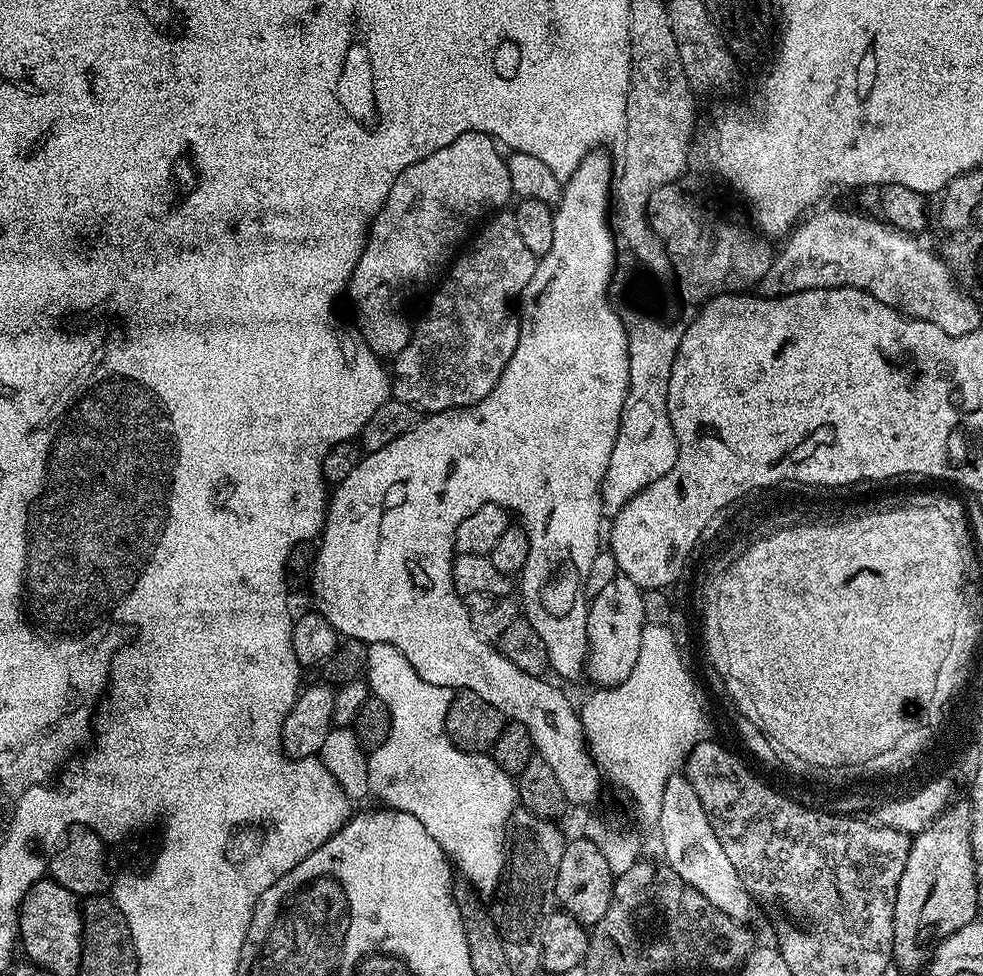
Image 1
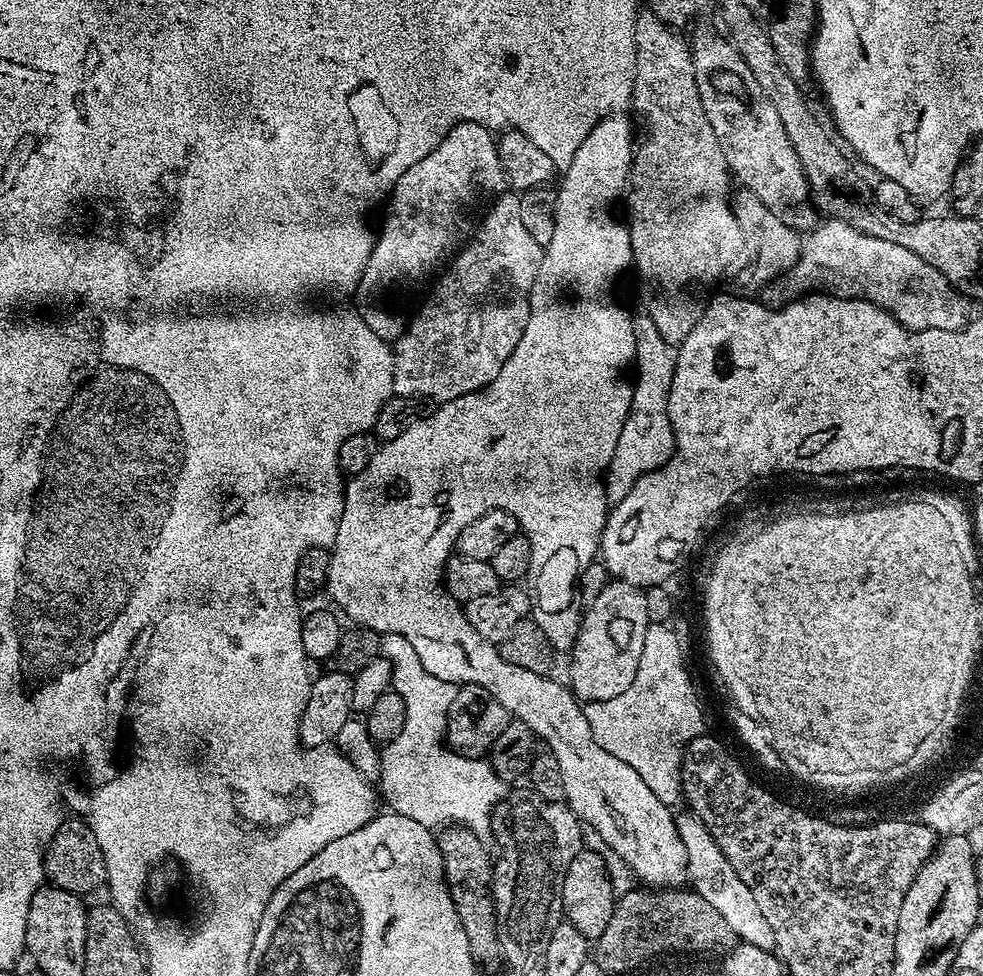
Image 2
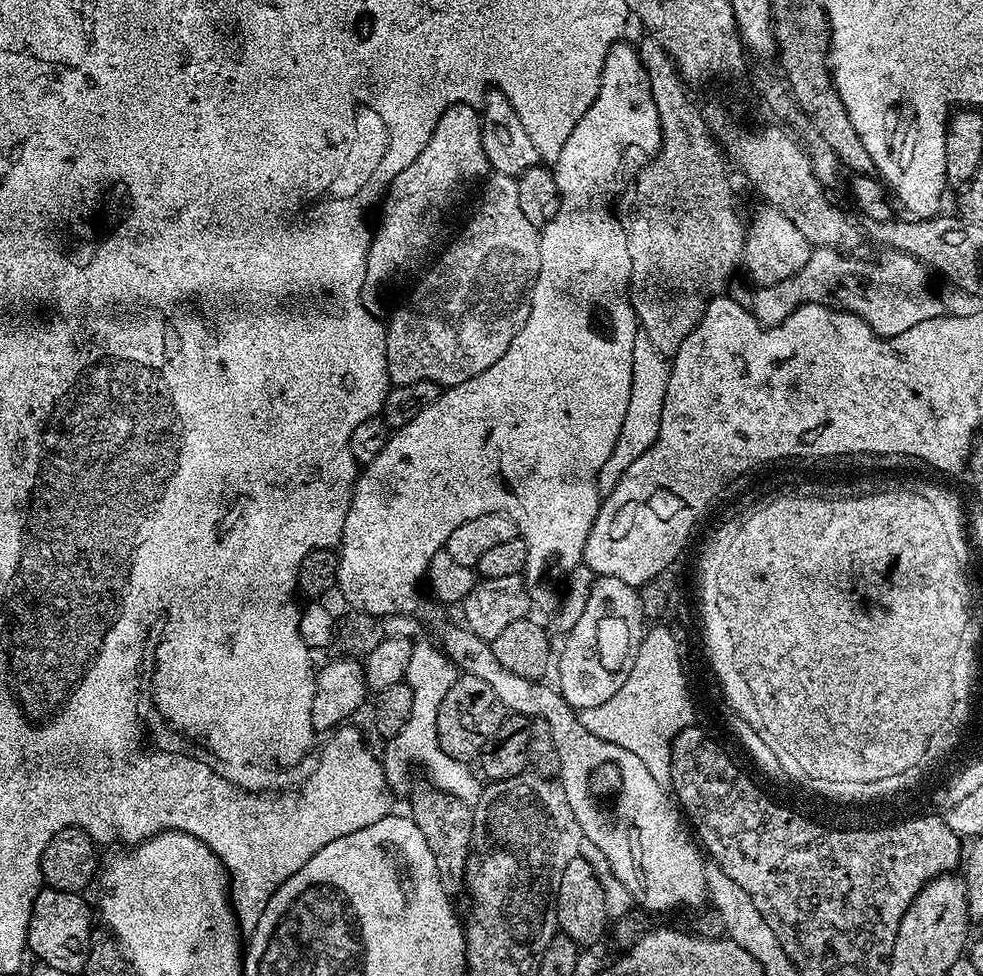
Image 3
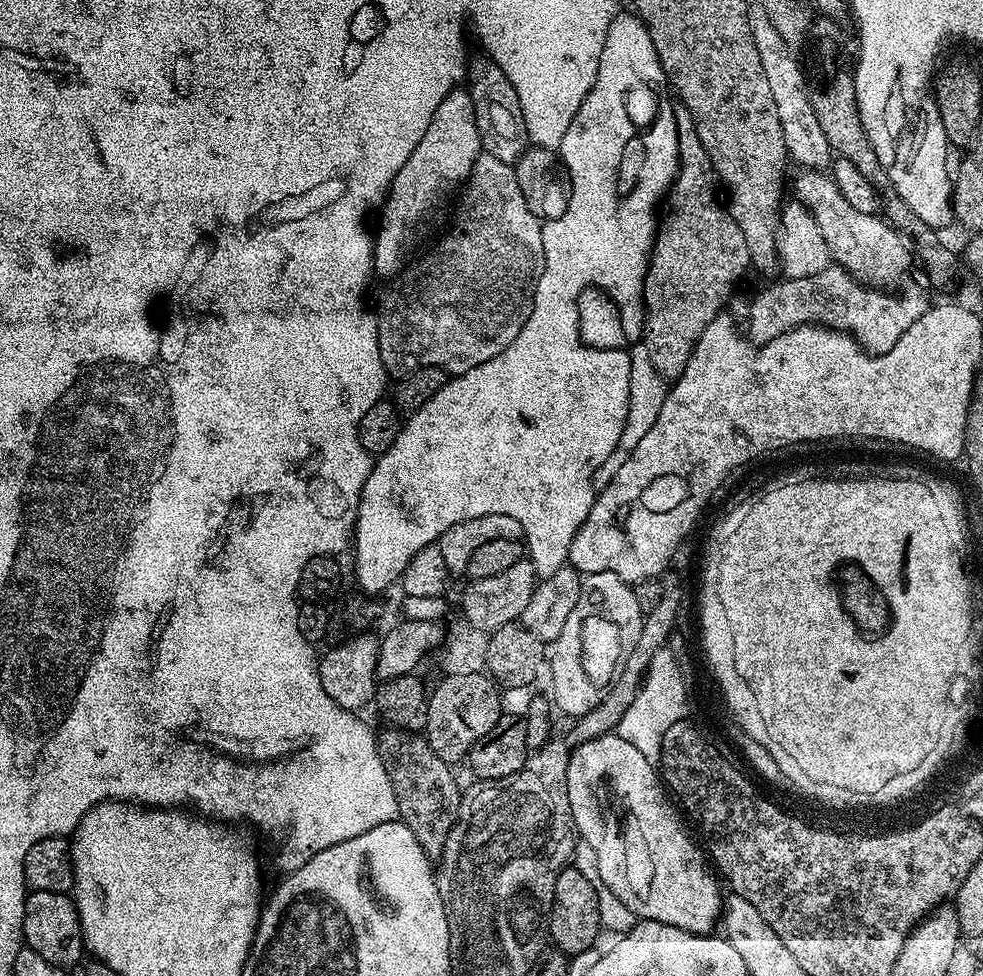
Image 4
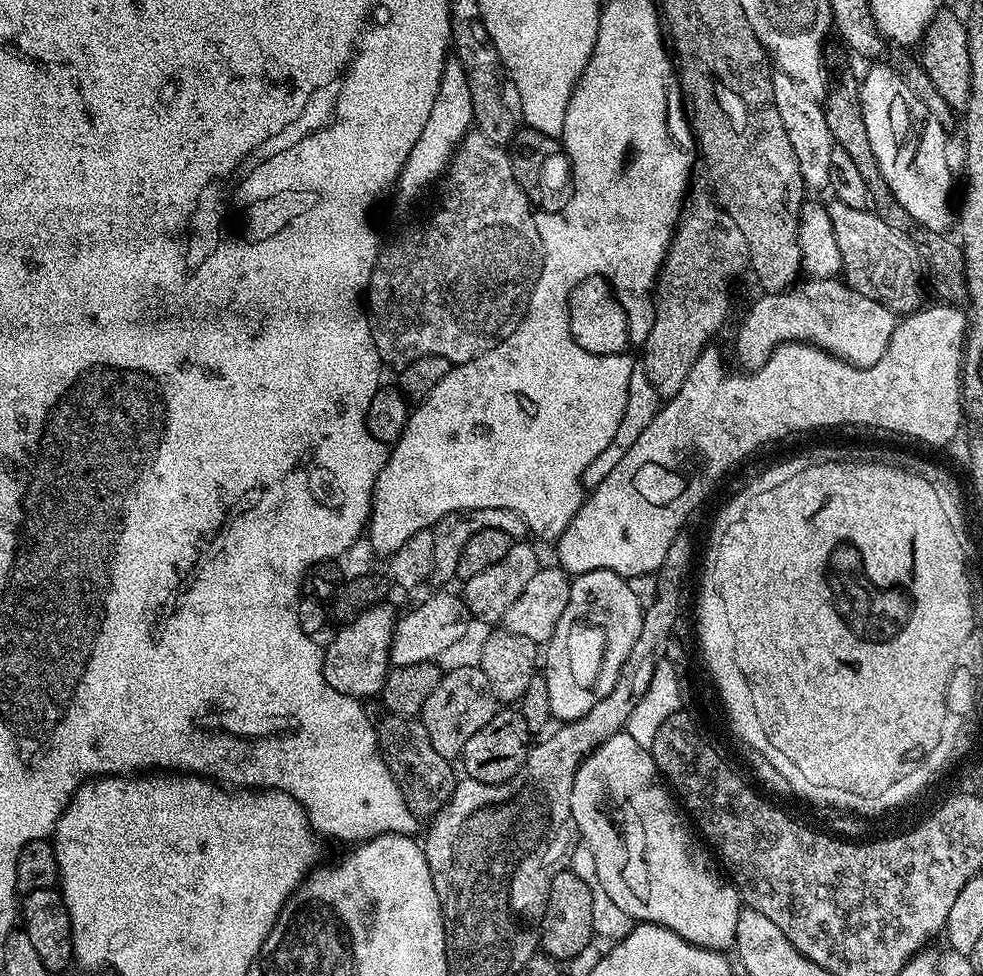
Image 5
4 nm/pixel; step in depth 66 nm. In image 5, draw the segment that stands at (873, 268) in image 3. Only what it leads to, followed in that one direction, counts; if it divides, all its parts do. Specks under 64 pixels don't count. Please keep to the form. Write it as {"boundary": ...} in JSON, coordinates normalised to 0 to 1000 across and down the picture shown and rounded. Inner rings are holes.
{"boundary":[[[822,285],[819,288],[819,291],[811,290],[801,299],[773,301],[773,304],[766,309],[765,317],[758,322],[757,329],[749,340],[749,365],[758,373],[756,376],[761,379],[771,378],[784,367],[788,357],[807,350],[836,357],[846,365],[858,369],[859,372],[868,373],[871,377],[884,377],[892,373],[905,355],[905,346],[914,331],[913,321],[905,319],[893,307],[881,305],[881,301],[873,301],[868,295],[864,295],[858,286]]]}

